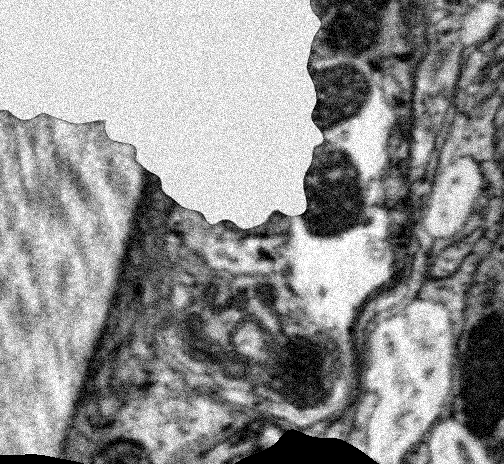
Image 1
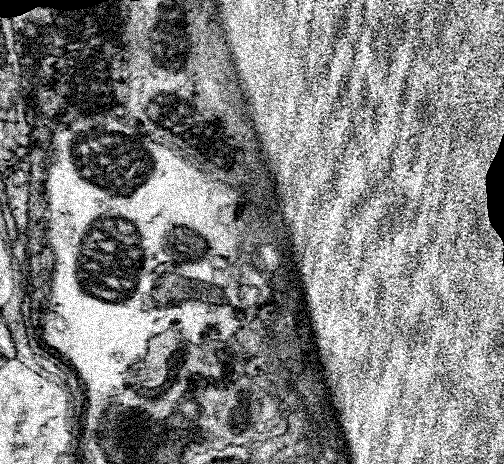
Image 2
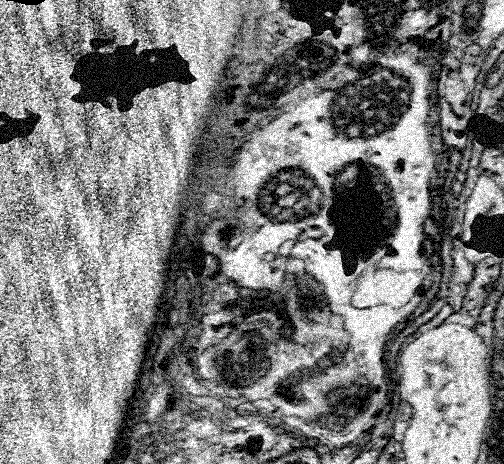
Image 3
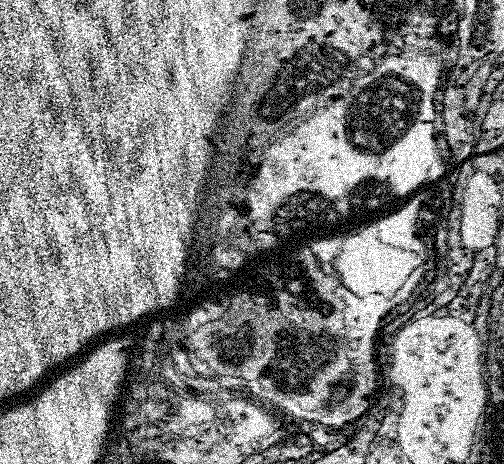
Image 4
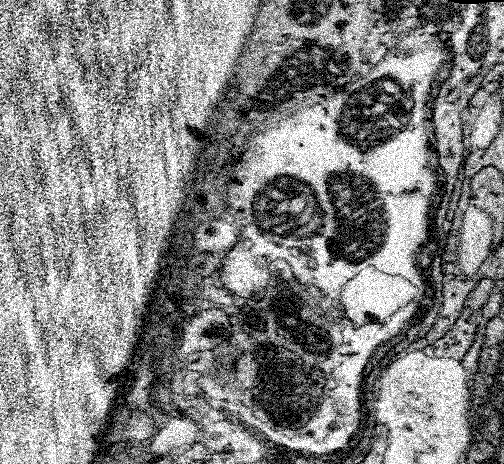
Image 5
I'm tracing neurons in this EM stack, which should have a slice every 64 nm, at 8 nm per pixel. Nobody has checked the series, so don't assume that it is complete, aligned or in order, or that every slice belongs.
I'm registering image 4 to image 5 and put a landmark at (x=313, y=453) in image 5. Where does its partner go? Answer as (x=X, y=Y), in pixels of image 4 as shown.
(x=328, y=420)

